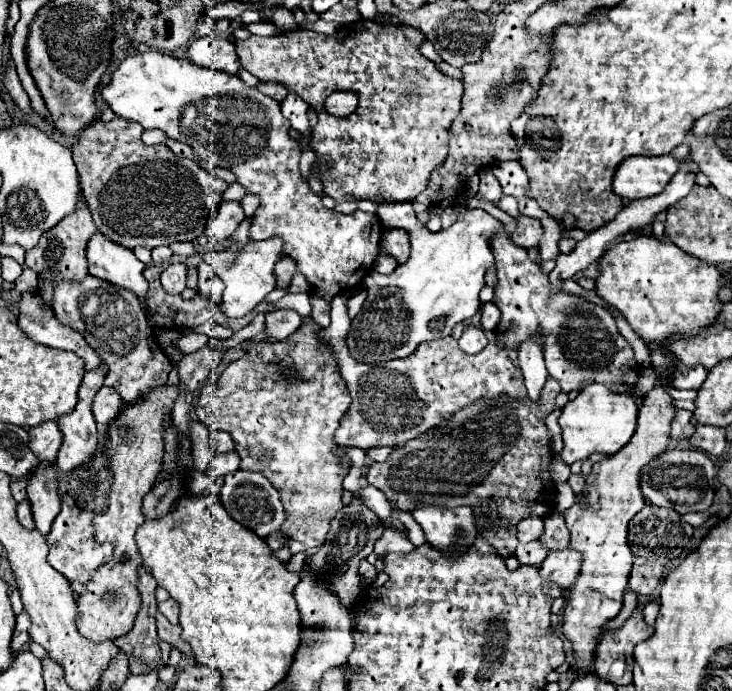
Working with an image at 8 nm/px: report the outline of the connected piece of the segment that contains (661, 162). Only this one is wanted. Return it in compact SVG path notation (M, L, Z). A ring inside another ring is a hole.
M671 155L627 157L613 177L613 191L627 199L643 199L665 189L677 173L679 163Z

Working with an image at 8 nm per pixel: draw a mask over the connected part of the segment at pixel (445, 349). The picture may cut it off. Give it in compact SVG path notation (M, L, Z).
M339 293L337 297L333 297L333 301L331 301L331 325L321 331L321 337L333 347L333 353L335 353L337 363L339 363L341 377L345 379L349 393L353 397L353 403L347 411L347 417L341 421L341 427L335 431L337 433L335 435L337 445L361 447L361 449L371 449L371 447L381 447L381 445L397 447L397 445L403 445L403 443L419 437L427 429L437 427L443 421L449 421L453 413L457 413L459 409L463 409L463 407L467 407L479 399L495 399L499 395L509 395L511 399L519 401L527 395L525 385L523 385L523 377L521 377L521 369L511 363L511 359L507 357L507 351L503 347L487 345L477 355L467 355L459 349L457 339L451 335L441 337L437 341L421 343L419 349L415 349L405 359L393 359L387 363L377 363L377 365L355 361L349 355L347 345L345 345L345 329L351 323L351 319L347 315L347 299L349 299L347 293Z

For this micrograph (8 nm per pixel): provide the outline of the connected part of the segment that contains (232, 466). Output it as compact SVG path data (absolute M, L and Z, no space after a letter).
M235 451L231 453L217 453L211 467L209 467L209 475L215 479L219 475L227 475L231 471L239 469L239 457Z

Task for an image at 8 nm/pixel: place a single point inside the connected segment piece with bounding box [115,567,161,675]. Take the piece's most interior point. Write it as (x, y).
(141, 645)

